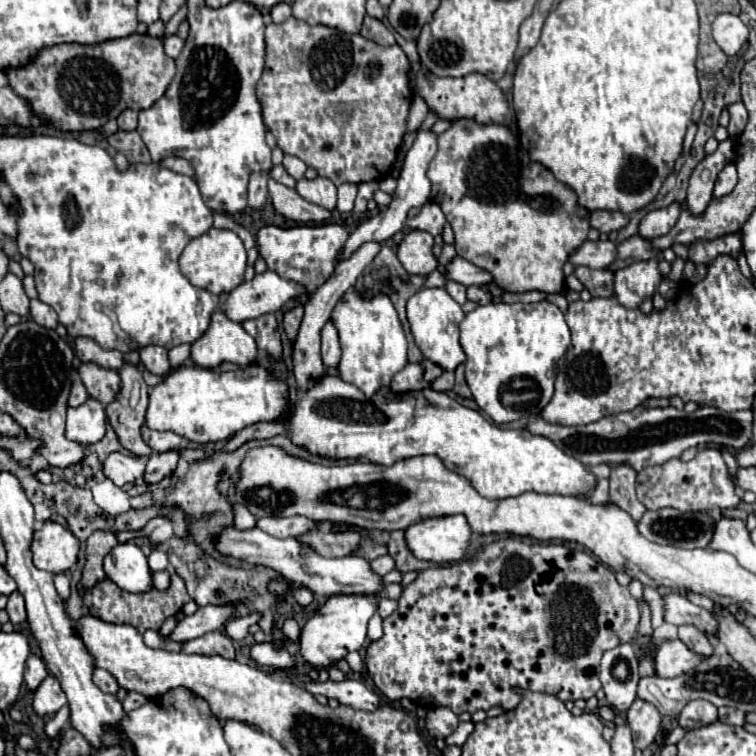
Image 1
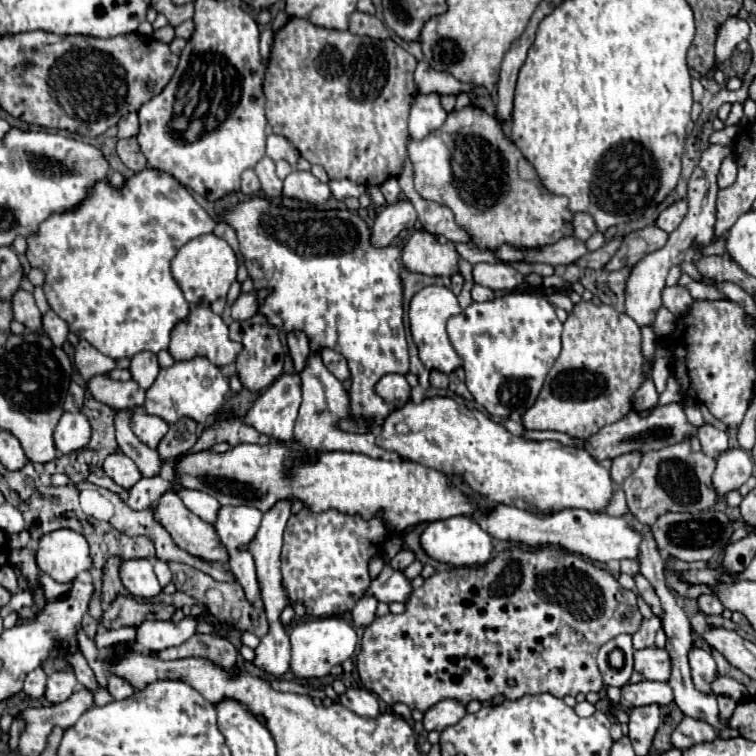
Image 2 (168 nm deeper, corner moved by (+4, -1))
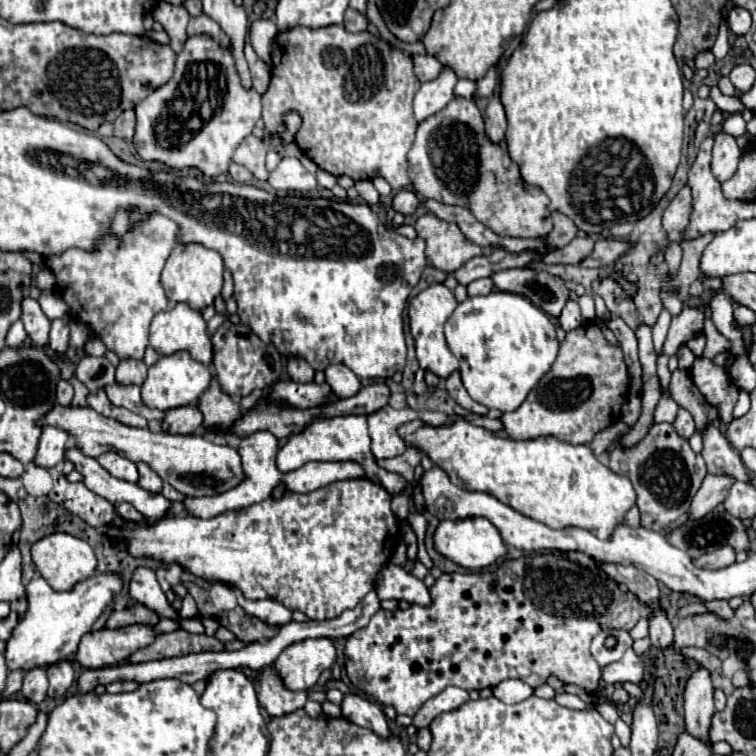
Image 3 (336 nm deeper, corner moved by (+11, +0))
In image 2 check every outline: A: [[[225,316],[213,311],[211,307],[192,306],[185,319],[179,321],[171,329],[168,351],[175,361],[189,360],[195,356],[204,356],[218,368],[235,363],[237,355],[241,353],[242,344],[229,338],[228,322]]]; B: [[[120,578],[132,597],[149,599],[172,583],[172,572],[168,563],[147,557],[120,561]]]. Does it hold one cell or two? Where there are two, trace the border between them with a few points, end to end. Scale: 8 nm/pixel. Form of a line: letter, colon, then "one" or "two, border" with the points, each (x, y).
A: one
B: two, border (153, 559), (154, 574), (162, 587)

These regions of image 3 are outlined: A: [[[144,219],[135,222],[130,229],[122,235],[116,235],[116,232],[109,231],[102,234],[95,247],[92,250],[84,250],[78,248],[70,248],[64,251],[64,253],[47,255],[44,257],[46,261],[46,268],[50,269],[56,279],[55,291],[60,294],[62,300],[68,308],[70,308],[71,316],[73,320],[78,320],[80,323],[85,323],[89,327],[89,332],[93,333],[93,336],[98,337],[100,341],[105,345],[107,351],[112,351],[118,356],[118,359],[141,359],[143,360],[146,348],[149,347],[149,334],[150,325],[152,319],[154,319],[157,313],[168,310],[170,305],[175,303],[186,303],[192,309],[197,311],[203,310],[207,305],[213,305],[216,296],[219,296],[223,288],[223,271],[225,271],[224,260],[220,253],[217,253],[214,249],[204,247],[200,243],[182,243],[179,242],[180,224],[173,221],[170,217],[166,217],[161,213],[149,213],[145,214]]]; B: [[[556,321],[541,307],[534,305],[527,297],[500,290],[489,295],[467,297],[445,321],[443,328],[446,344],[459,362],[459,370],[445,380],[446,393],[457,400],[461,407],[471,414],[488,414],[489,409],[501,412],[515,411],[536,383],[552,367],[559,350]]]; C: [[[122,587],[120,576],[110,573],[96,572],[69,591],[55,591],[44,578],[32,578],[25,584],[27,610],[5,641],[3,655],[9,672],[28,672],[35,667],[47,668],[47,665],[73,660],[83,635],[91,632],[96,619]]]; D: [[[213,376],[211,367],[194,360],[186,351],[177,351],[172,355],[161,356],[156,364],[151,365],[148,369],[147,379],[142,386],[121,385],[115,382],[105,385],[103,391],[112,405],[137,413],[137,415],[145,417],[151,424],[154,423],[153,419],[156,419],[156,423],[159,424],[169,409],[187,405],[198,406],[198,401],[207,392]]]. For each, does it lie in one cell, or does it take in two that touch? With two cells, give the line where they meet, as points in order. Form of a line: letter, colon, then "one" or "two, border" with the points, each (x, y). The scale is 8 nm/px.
A: two, border (178, 241), (167, 256), (160, 274), (161, 286), (170, 304)
B: two, border (458, 371), (461, 383), (467, 394), (488, 409)
C: one
D: two, border (141, 386), (141, 400), (147, 406), (164, 412)

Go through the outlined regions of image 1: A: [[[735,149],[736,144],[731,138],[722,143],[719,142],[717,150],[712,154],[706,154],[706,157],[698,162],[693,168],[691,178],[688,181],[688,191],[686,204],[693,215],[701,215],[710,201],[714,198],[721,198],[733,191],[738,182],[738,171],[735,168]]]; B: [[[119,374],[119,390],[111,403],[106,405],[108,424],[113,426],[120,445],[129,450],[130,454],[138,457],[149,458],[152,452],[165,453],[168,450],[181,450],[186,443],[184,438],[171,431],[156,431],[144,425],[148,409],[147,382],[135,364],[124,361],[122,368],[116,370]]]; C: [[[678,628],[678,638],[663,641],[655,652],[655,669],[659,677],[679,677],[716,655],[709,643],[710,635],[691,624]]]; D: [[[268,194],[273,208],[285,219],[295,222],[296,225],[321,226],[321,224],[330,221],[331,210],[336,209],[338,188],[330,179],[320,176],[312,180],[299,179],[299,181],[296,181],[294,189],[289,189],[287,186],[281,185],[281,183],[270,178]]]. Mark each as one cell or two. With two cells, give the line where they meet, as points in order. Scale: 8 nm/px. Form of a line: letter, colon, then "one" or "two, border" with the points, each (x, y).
A: two, border (733, 162), (728, 162), (719, 171), (712, 189), (714, 197)
B: two, border (143, 423), (140, 429), (141, 438), (152, 451)
C: two, border (677, 638), (692, 650), (708, 657)
D: two, border (295, 188), (295, 191), (304, 200), (330, 210)

